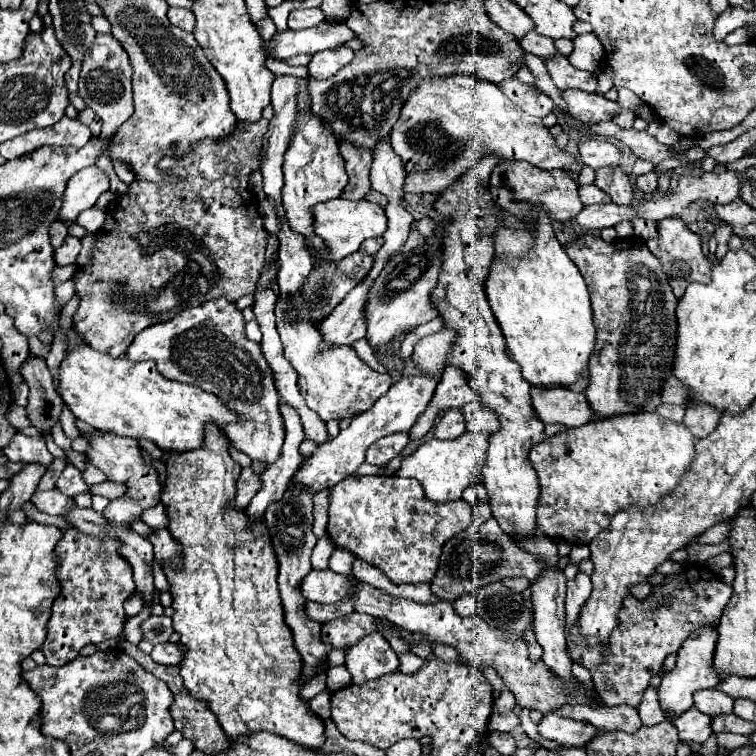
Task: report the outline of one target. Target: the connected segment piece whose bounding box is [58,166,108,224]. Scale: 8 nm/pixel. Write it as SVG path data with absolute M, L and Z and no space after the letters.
M90 166L76 172L76 176L72 176L66 184L64 202L58 218L70 224L76 222L78 214L92 208L98 196L106 190L108 190L108 176L100 168Z

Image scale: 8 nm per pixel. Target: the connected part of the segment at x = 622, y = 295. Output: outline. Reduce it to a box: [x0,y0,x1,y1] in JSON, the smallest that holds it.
[564,234,678,418]

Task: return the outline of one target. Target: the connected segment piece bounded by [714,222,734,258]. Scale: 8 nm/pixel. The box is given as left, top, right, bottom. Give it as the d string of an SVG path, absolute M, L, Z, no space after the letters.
M722 222L722 224L716 228L714 236L716 236L716 240L718 240L716 258L722 258L722 256L728 252L728 242L730 242L730 238L734 236L734 234L732 234L732 228L730 228L726 222Z

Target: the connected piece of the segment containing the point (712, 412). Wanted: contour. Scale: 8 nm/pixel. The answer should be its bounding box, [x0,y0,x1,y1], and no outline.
[684,402,722,438]

